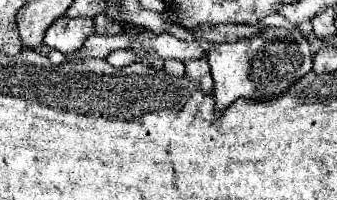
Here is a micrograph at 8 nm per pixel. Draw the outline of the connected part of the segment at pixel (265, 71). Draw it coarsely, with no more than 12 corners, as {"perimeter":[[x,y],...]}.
{"perimeter":[[300,30],[208,52],[216,116],[282,96],[312,70]]}

